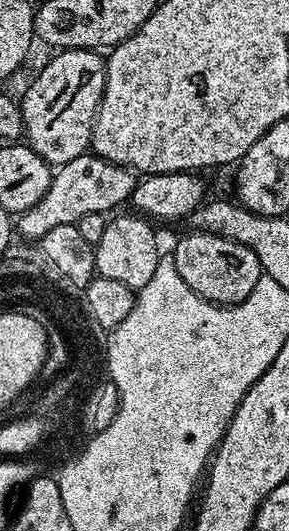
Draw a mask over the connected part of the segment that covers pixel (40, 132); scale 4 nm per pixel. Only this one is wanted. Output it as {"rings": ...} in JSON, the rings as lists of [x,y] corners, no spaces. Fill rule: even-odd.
{"rings":[[[65,49],[54,54],[55,58],[36,75],[31,86],[21,96],[23,110],[23,131],[26,144],[31,146],[41,159],[45,159],[52,167],[60,167],[86,154],[91,148],[91,132],[95,116],[101,103],[101,95],[105,91],[105,75],[107,62],[102,52],[94,49]]]}

